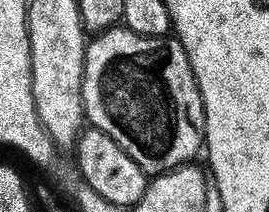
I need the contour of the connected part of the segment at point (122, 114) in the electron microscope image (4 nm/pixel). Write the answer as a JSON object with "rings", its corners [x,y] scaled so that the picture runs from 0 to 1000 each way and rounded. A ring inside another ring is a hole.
{"rings":[[[439,113],[405,127],[398,142],[372,146],[357,170],[335,175],[316,222],[301,448],[309,453],[316,552],[327,590],[349,613],[398,623],[398,642],[413,642],[413,660],[428,660],[428,679],[442,679],[442,698],[457,698],[457,717],[472,717],[472,736],[487,736],[487,755],[502,755],[517,774],[517,792],[539,802],[543,825],[617,821],[625,802],[643,802],[658,783],[714,769],[729,750],[717,741],[740,717],[751,722],[762,679],[762,514],[755,509],[755,472],[717,354],[717,325],[695,283],[695,245],[680,226],[680,208],[651,170],[550,179],[546,170],[517,170],[461,118]]]}

